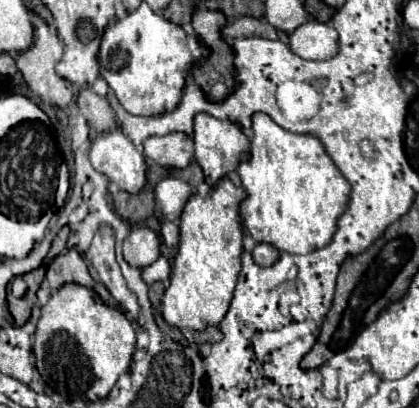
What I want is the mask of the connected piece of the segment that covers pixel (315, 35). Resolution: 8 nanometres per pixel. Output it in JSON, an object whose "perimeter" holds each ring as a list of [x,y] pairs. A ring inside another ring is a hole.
{"perimeter":[[[312,19],[290,33],[290,49],[302,59],[326,61],[338,53],[338,33],[334,27]]]}

